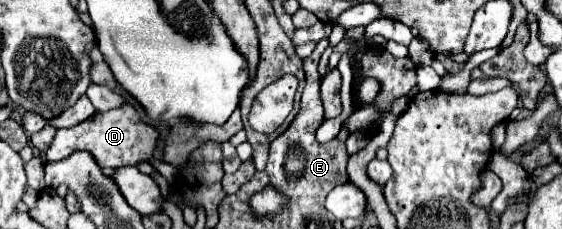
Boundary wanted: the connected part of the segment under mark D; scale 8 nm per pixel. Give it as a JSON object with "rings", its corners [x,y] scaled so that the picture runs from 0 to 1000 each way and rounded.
{"rings":[[[230,450],[187,485],[169,493],[155,528],[126,555],[126,563],[105,563],[94,598],[94,624],[87,642],[84,703],[105,703],[123,686],[133,659],[155,659],[169,686],[169,703],[180,721],[180,738],[208,738],[215,721],[244,721],[251,703],[262,703],[272,677],[272,651],[279,633],[283,581],[276,555],[258,546],[240,493]]]}

